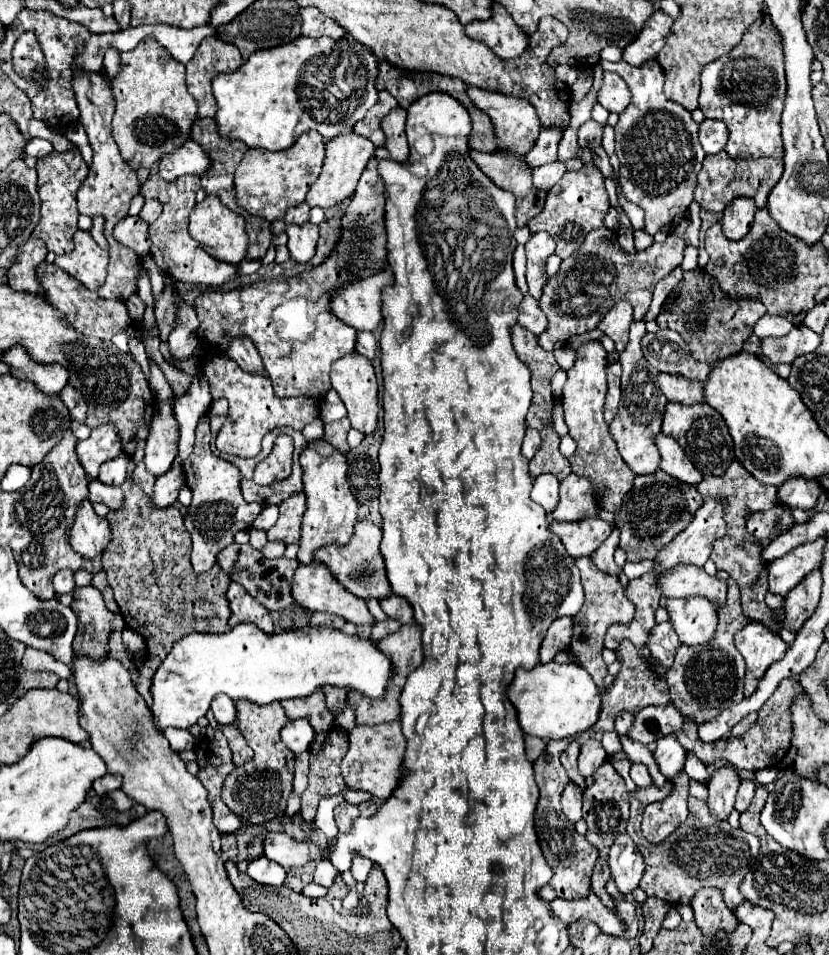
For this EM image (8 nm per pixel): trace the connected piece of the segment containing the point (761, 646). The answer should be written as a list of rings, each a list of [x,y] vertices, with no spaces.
[[[750,621],[736,635],[736,647],[746,661],[746,681],[744,695],[752,695],[758,687],[758,681],[764,677],[766,669],[782,659],[788,643],[780,639],[770,627],[760,621]]]

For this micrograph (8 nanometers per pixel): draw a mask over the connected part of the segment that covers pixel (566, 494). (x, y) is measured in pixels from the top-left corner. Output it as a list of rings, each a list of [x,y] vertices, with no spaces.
[[[570,473],[560,481],[560,501],[550,513],[554,521],[580,521],[598,515],[598,503],[590,491],[590,481]]]

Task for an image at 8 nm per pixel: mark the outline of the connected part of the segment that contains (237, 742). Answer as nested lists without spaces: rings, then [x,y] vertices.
[[[222,727],[222,733],[228,739],[228,745],[232,749],[232,761],[234,761],[234,765],[242,765],[242,763],[246,763],[246,761],[252,759],[254,753],[250,751],[246,739],[242,737],[242,733],[236,727]]]

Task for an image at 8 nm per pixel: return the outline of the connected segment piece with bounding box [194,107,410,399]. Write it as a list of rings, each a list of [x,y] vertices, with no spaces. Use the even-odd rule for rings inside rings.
[[[396,107],[386,119],[382,121],[382,131],[386,133],[386,145],[378,147],[366,165],[366,171],[362,173],[362,179],[352,195],[350,205],[346,207],[342,215],[342,227],[340,227],[340,239],[332,253],[326,257],[324,263],[318,267],[312,267],[296,277],[284,277],[284,279],[270,279],[270,281],[258,281],[246,287],[238,287],[228,293],[202,293],[194,305],[198,311],[198,321],[200,329],[198,335],[202,343],[208,343],[210,349],[222,351],[222,339],[232,339],[238,335],[248,335],[252,343],[256,345],[264,369],[272,379],[274,391],[278,397],[312,397],[312,399],[324,399],[324,395],[330,391],[330,367],[332,361],[354,353],[356,351],[356,329],[340,321],[332,311],[330,311],[330,299],[332,295],[364,277],[376,275],[388,267],[388,249],[386,249],[386,223],[384,223],[384,181],[378,173],[378,163],[382,159],[392,159],[396,163],[406,163],[410,155],[410,147],[406,143],[406,133],[404,133],[404,121],[406,121],[406,111],[402,107]]]

